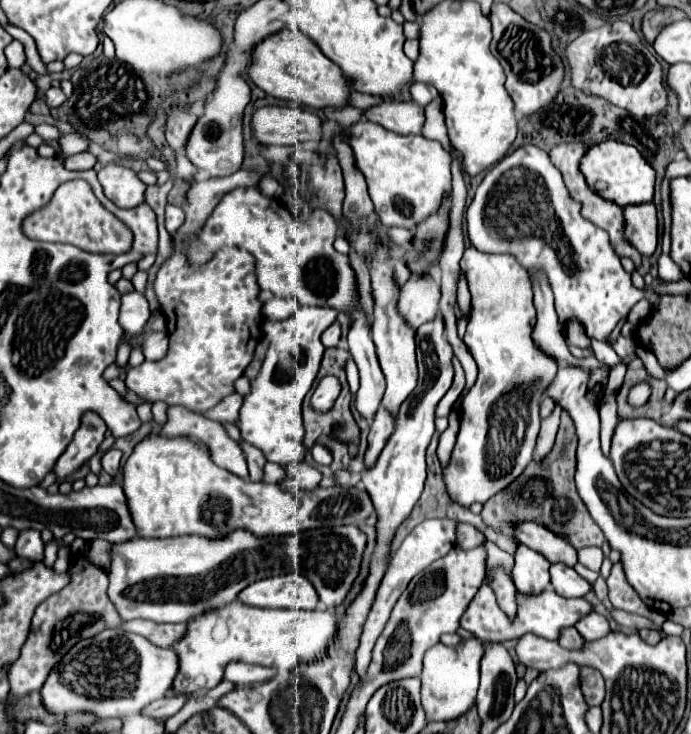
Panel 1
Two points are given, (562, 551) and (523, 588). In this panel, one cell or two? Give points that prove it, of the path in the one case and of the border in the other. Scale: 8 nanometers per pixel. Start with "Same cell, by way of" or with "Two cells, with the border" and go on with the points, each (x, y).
Two cells, with the border (518, 543), (525, 544), (528, 548), (539, 552), (551, 565)

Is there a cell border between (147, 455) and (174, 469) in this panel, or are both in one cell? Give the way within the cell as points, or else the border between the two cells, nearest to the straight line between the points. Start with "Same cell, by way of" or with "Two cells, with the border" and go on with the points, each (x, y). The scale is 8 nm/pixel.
Same cell, by way of (159, 463)

